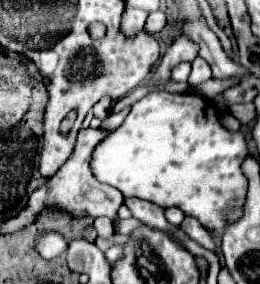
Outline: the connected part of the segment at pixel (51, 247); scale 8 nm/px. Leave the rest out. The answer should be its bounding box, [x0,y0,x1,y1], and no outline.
[37,230,67,260]

